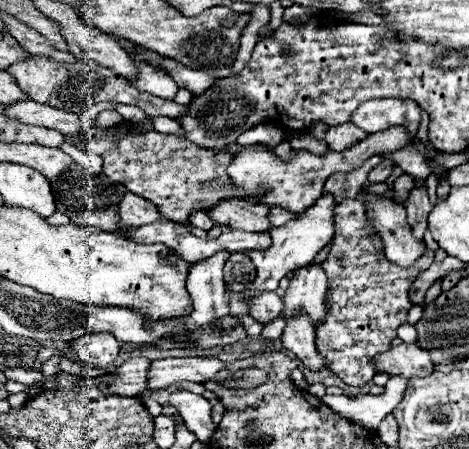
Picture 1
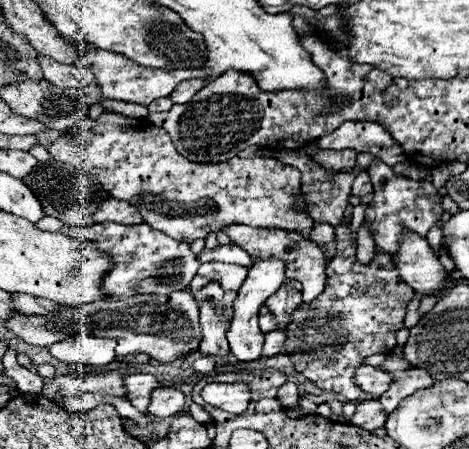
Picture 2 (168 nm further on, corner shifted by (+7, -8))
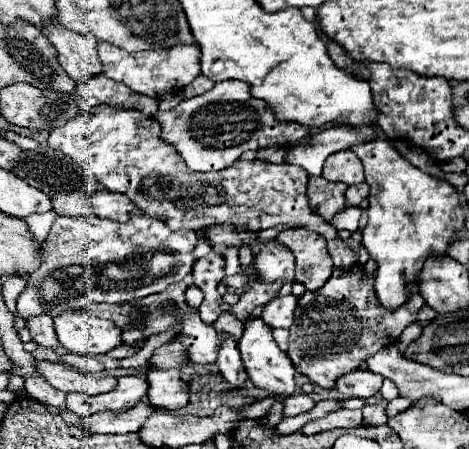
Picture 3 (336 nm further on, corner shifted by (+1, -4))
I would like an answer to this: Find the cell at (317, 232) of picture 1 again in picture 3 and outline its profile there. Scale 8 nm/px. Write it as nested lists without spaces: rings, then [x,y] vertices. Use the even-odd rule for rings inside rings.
[[[247,320],[245,322],[245,332],[243,338],[239,340],[239,352],[243,358],[243,366],[247,370],[249,380],[257,386],[263,388],[269,396],[293,396],[297,390],[295,384],[295,366],[291,364],[291,358],[279,350],[279,346],[275,344],[273,336],[271,336],[271,328],[267,328],[267,324],[263,324],[263,320]]]

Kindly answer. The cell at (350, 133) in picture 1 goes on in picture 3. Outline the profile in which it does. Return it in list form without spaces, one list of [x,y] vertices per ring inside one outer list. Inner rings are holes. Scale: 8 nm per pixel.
[[[351,150],[335,152],[335,156],[329,156],[327,164],[323,166],[323,178],[329,182],[343,182],[347,186],[365,182],[361,160]]]

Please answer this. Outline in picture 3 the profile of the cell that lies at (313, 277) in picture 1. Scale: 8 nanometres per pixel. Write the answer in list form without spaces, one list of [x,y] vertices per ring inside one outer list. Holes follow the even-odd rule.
[[[303,228],[283,230],[277,242],[295,254],[295,280],[307,290],[319,290],[333,272],[333,260],[327,252],[327,242],[321,234]]]

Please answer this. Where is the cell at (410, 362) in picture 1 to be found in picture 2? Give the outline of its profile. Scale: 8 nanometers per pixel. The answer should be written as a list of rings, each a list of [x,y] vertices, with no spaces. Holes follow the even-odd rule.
[[[361,366],[357,372],[355,372],[355,382],[365,390],[369,392],[371,396],[379,398],[393,382],[393,376],[391,372],[379,368],[379,366]]]

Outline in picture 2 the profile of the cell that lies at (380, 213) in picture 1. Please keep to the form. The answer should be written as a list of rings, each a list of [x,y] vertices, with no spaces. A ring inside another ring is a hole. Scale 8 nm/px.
[[[403,232],[399,250],[393,254],[393,264],[405,284],[415,292],[433,294],[445,280],[445,268],[437,260],[433,248],[415,232]]]

